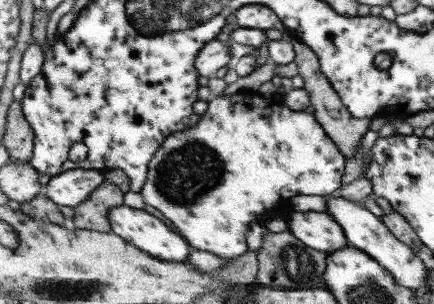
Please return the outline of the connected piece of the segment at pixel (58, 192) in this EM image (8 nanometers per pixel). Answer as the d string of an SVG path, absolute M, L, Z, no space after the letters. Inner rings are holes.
M83 168L68 169L66 172L49 179L46 183L46 195L58 205L74 209L77 205L87 203L95 189L104 181L103 171Z

